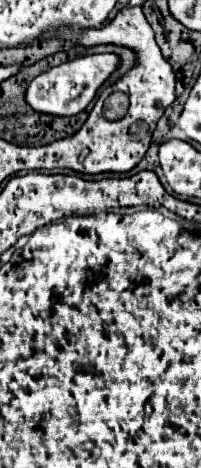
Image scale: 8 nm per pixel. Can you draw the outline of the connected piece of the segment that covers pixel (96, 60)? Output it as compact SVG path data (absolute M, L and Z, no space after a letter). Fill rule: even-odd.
M97 53L97 55L85 55L77 57L73 61L61 63L41 75L37 75L27 91L25 91L25 103L33 107L33 111L47 113L47 115L57 115L57 117L71 117L81 113L95 97L97 89L103 85L103 81L117 69L119 57L113 53Z

